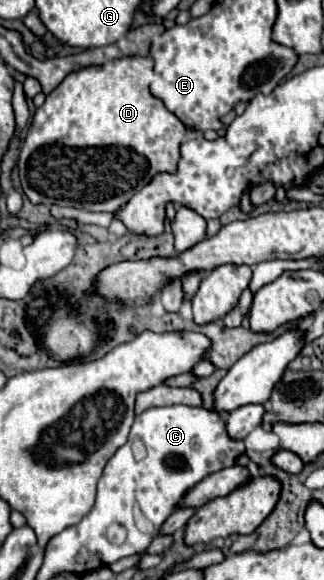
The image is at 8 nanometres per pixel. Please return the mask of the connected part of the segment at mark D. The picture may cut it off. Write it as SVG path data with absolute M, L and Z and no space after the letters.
M123 57L105 61L97 67L79 69L67 75L65 81L47 95L45 103L33 115L19 155L21 187L33 205L63 205L115 213L127 205L143 185L151 183L155 175L175 173L179 145L187 137L187 127L163 105L163 101L151 95L151 79L151 57Z

